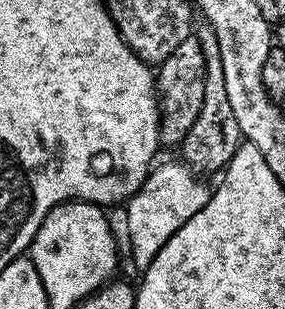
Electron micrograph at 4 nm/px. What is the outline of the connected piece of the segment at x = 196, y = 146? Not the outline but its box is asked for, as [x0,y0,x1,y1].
[180,21,244,171]

